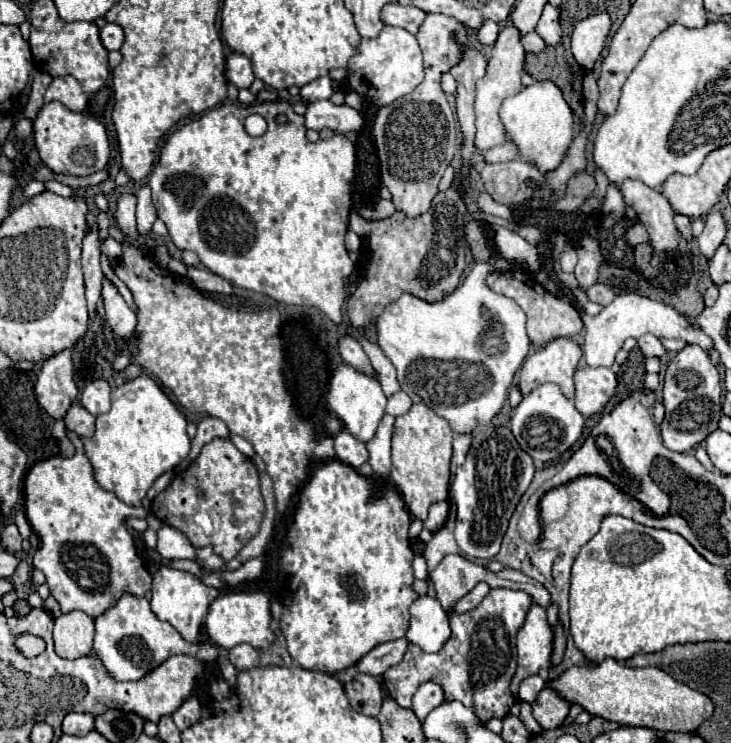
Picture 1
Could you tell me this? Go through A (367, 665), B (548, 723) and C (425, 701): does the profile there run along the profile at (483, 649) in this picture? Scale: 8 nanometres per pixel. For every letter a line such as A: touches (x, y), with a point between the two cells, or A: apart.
A: touches (396, 663)
B: apart
C: touches (423, 683)

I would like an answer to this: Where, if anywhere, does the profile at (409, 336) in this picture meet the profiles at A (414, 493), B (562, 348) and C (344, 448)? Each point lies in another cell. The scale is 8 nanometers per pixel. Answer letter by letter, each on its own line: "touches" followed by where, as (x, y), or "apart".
A: touches (437, 414)
B: touches (521, 366)
C: apart

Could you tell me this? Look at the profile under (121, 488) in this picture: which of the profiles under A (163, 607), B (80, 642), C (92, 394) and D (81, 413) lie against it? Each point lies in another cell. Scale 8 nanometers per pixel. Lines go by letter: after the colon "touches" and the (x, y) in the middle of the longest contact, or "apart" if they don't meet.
A: apart
B: apart
C: touches (110, 405)
D: touches (93, 432)

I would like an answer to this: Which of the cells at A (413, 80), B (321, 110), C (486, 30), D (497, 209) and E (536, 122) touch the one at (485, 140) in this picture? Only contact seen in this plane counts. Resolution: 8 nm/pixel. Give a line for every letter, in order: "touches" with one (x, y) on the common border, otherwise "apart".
A: apart
B: apart
C: touches (495, 40)
D: apart
E: touches (499, 114)

